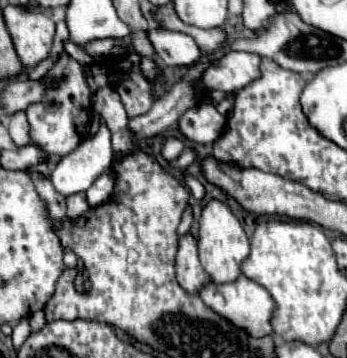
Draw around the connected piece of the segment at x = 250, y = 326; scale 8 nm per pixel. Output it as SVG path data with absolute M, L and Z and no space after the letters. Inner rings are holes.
M240 274L240 278L236 278L236 282L228 282L228 284L214 284L208 282L202 290L200 290L200 298L206 306L210 306L214 312L218 312L220 316L224 316L226 320L230 320L234 326L244 328L250 336L266 336L272 334L272 310L274 310L274 300L268 294L268 290L264 290L260 284L248 280L246 276Z

